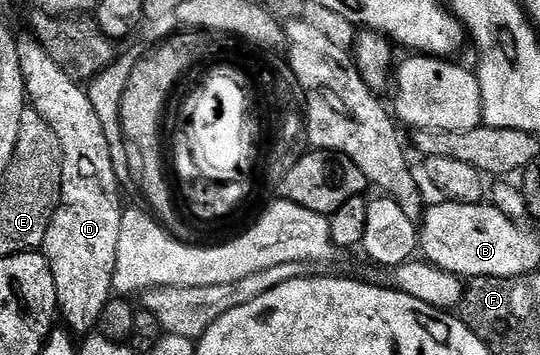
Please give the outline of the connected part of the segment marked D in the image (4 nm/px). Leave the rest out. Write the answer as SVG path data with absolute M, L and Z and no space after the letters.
M31 35L19 37L18 62L22 62L22 78L26 82L30 107L42 114L46 122L50 122L50 130L58 134L58 142L62 146L60 205L50 222L50 230L46 230L42 251L54 274L58 312L62 320L68 323L67 331L88 334L99 325L102 306L106 306L106 302L114 296L112 279L118 258L118 230L122 230L122 214L125 210L125 205L120 204L122 186L116 180L114 162L110 162L110 146L106 146L106 133L102 130L102 122L98 122L98 114L94 114L94 106L90 106L87 91L72 80Z

